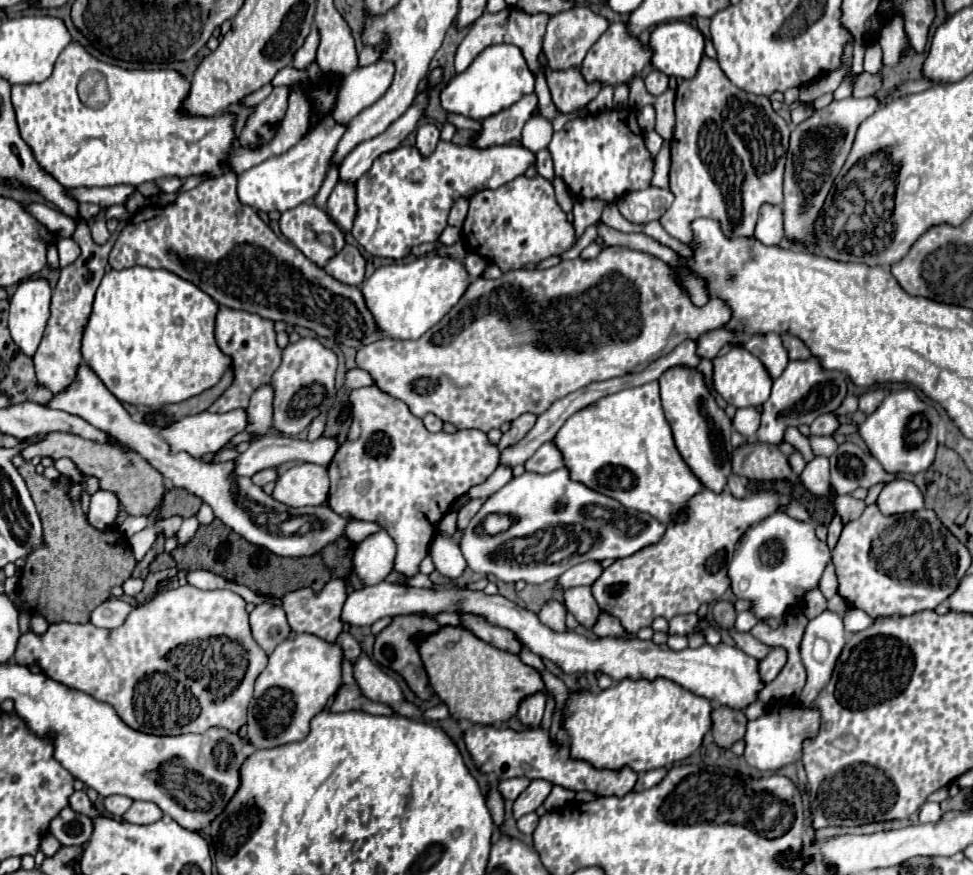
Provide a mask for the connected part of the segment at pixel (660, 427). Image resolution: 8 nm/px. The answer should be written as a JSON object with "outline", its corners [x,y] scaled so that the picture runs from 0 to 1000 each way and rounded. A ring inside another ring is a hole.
{"outline":[[[667,435],[659,442],[649,442],[630,451],[624,451],[614,461],[593,470],[581,481],[581,486],[570,497],[568,506],[577,513],[581,531],[587,538],[587,547],[597,550],[609,561],[616,561],[620,566],[626,566],[642,575],[642,579],[663,584],[681,600],[704,598],[704,593],[708,593],[708,586],[706,586],[708,570],[725,559],[694,511],[690,488],[681,474],[675,435]]]}

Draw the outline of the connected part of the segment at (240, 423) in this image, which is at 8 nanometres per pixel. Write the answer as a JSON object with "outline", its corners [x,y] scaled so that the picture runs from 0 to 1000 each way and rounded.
{"outline":[[[242,467],[242,470],[235,470],[235,472],[229,472],[229,474],[223,474],[223,472],[205,472],[205,474],[196,474],[196,477],[190,477],[182,483],[178,483],[176,488],[170,488],[165,490],[165,497],[170,499],[170,504],[176,509],[176,515],[182,518],[182,515],[190,515],[198,522],[209,522],[211,518],[223,518],[227,511],[231,511],[231,506],[235,506],[244,495],[250,495],[252,488],[254,488],[254,474],[252,474],[252,467]]]}

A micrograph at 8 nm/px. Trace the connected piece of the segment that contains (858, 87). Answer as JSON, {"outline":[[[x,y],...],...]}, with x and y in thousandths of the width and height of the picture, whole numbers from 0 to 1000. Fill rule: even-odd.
{"outline":[[[887,83],[881,95],[879,95],[879,102],[877,102],[877,111],[893,111],[897,109],[897,104],[905,97],[905,90],[903,88],[897,88],[893,83]]]}

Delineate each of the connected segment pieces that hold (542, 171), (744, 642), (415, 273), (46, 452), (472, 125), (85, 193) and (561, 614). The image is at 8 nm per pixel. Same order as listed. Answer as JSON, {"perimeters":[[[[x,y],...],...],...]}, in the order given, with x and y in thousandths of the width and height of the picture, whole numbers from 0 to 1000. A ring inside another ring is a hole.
{"perimeters":[[[[562,170],[552,173],[552,186],[550,186],[550,191],[552,191],[552,195],[554,195],[554,200],[556,200],[556,202],[560,202],[562,207],[566,207],[566,209],[568,209],[568,205],[570,205],[568,182],[566,182],[566,177],[564,177],[564,173],[562,173]]],[[[749,719],[749,726],[751,726],[751,730],[755,733],[755,737],[762,744],[766,744],[768,749],[772,749],[776,753],[784,753],[788,749],[788,744],[790,744],[790,739],[780,735],[772,723],[757,723],[755,719]]],[[[437,291],[416,303],[390,305],[371,333],[390,378],[396,385],[431,387],[472,346],[474,337],[482,330],[482,323],[484,317],[474,298],[453,291]]],[[[54,493],[48,495],[42,506],[36,506],[34,511],[24,513],[24,522],[26,525],[34,525],[34,522],[71,522],[87,543],[94,543],[98,547],[102,547],[104,559],[110,559],[118,566],[122,566],[122,573],[128,577],[133,589],[155,589],[159,586],[159,582],[165,575],[170,554],[168,554],[168,545],[165,541],[161,541],[149,525],[145,525],[145,520],[141,520],[141,515],[128,511],[128,506],[124,504],[94,504],[94,502],[85,502],[77,495],[69,495],[69,493]]],[[[461,129],[459,131],[459,138],[470,145],[470,147],[482,147],[482,150],[492,150],[494,147],[494,141],[488,138],[488,136],[482,136],[482,134],[476,134],[476,131],[468,131],[468,129]]],[[[118,211],[118,214],[96,214],[96,216],[69,216],[69,221],[83,230],[83,232],[100,232],[108,239],[116,237],[116,234],[128,234],[133,230],[133,225],[141,218],[141,214],[133,214],[133,211]]],[[[564,685],[564,687],[556,694],[556,698],[554,698],[556,712],[560,712],[560,714],[562,714],[564,719],[568,719],[568,721],[581,721],[581,719],[583,719],[583,714],[581,714],[581,703],[583,703],[581,691],[575,689],[575,687],[570,687],[570,685]]]]}

